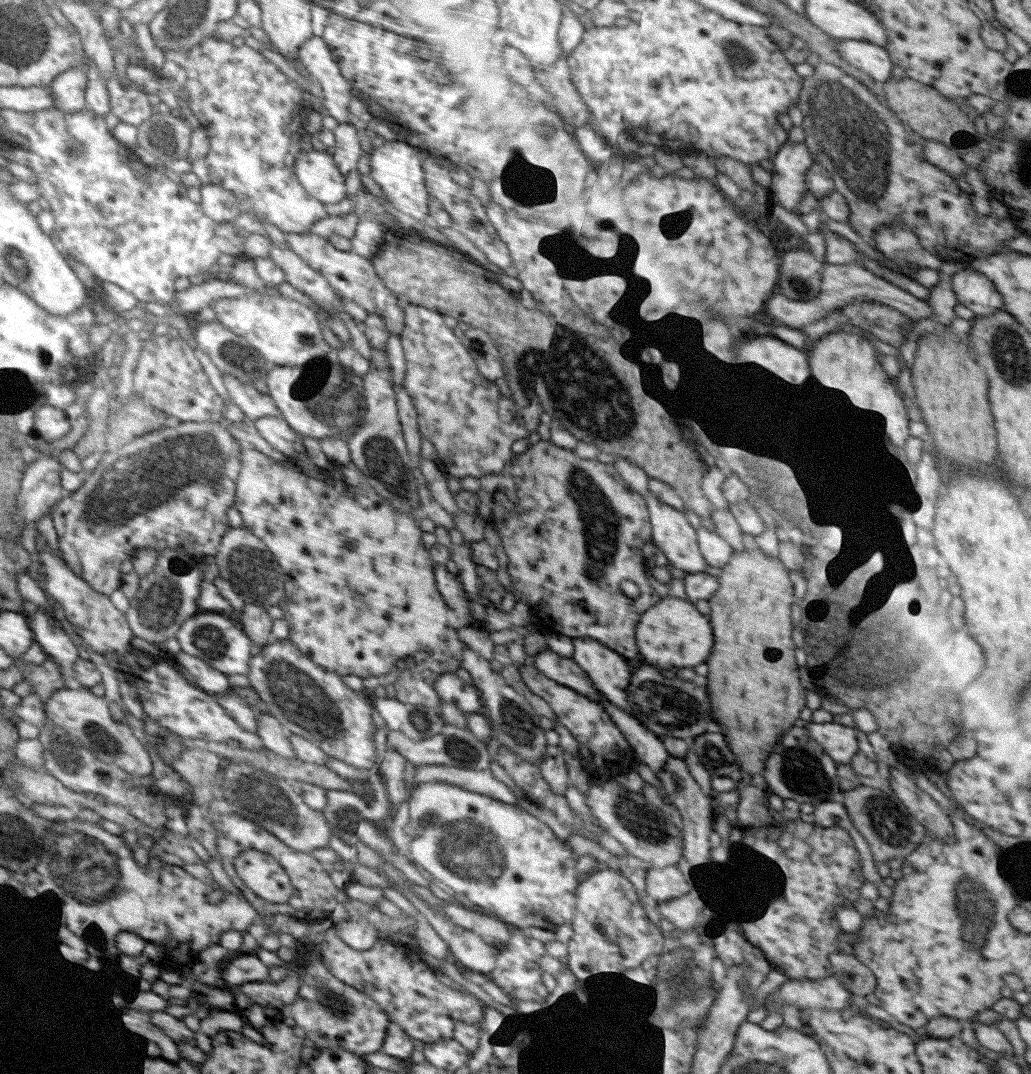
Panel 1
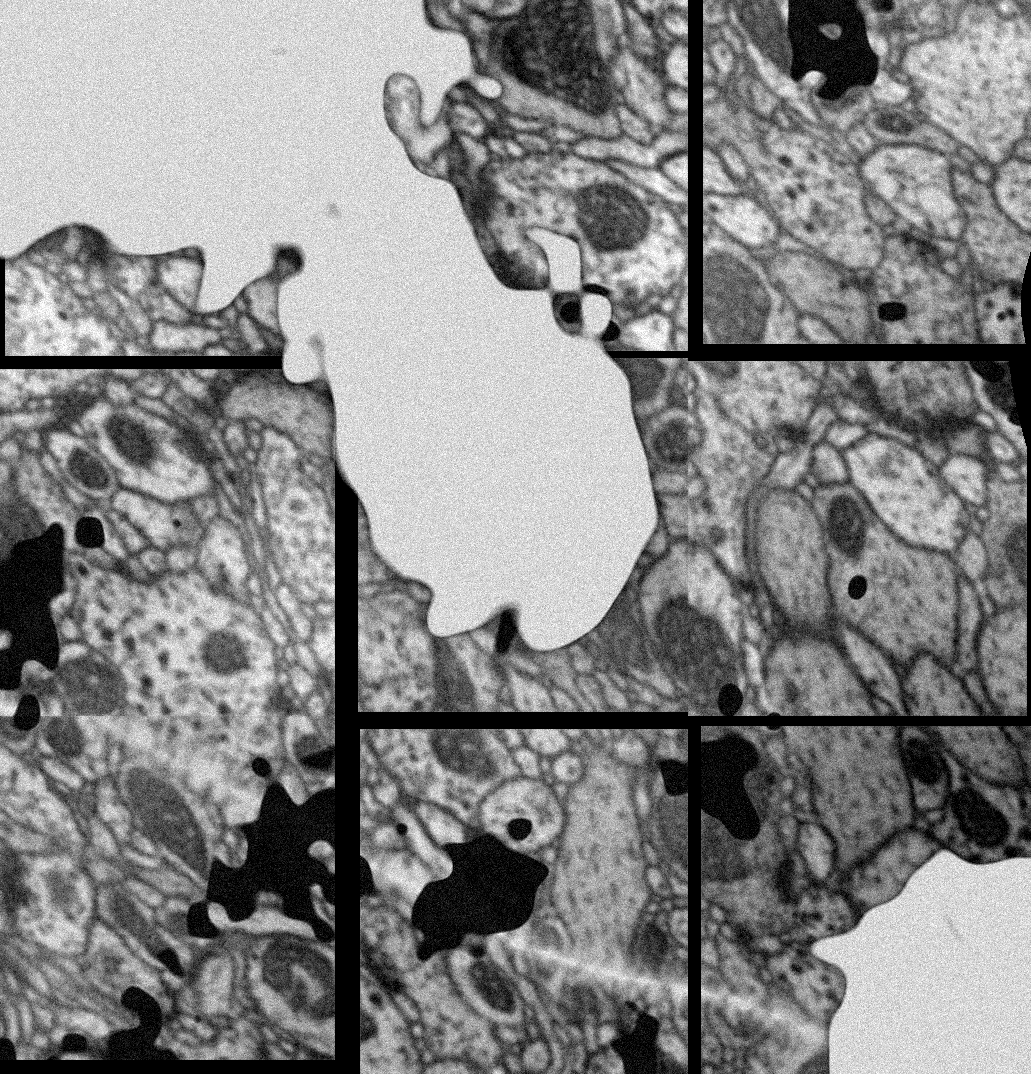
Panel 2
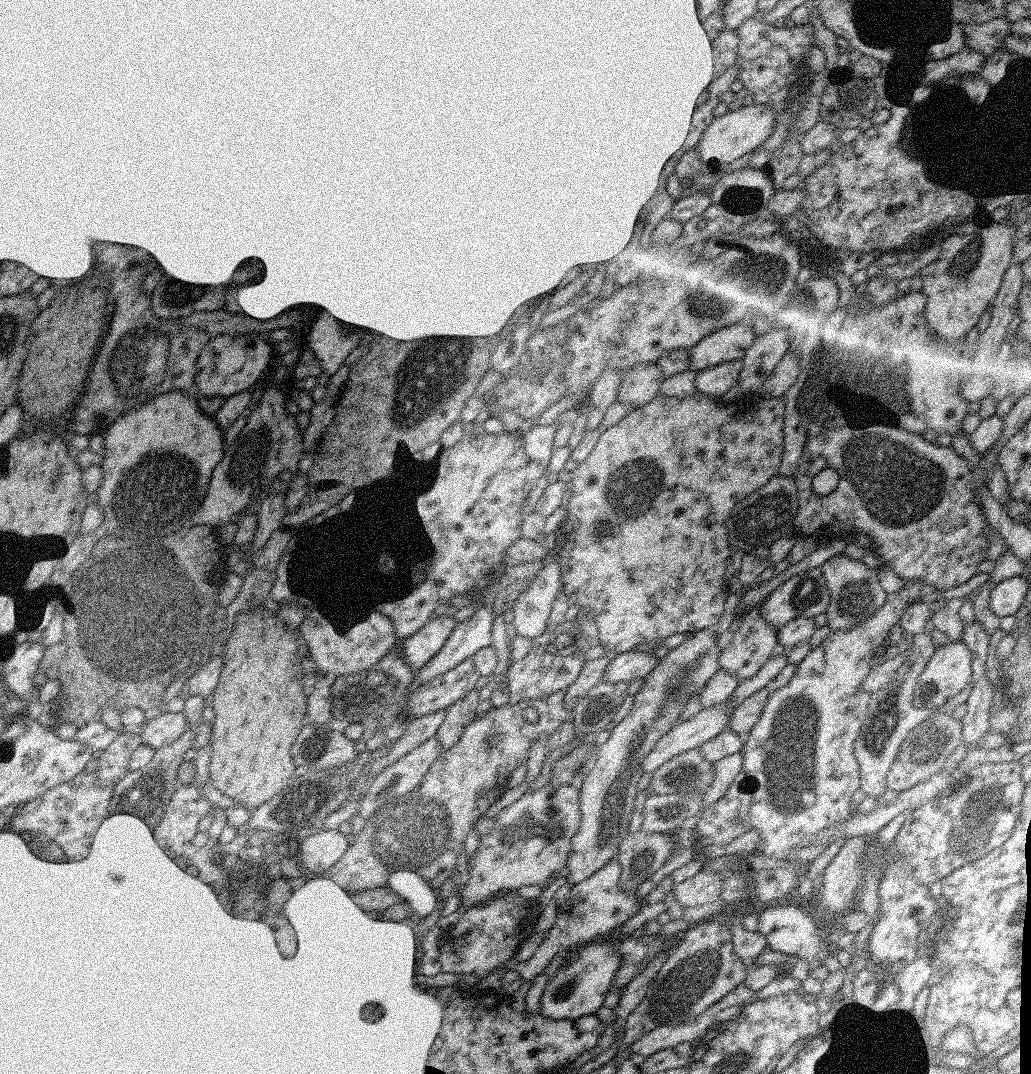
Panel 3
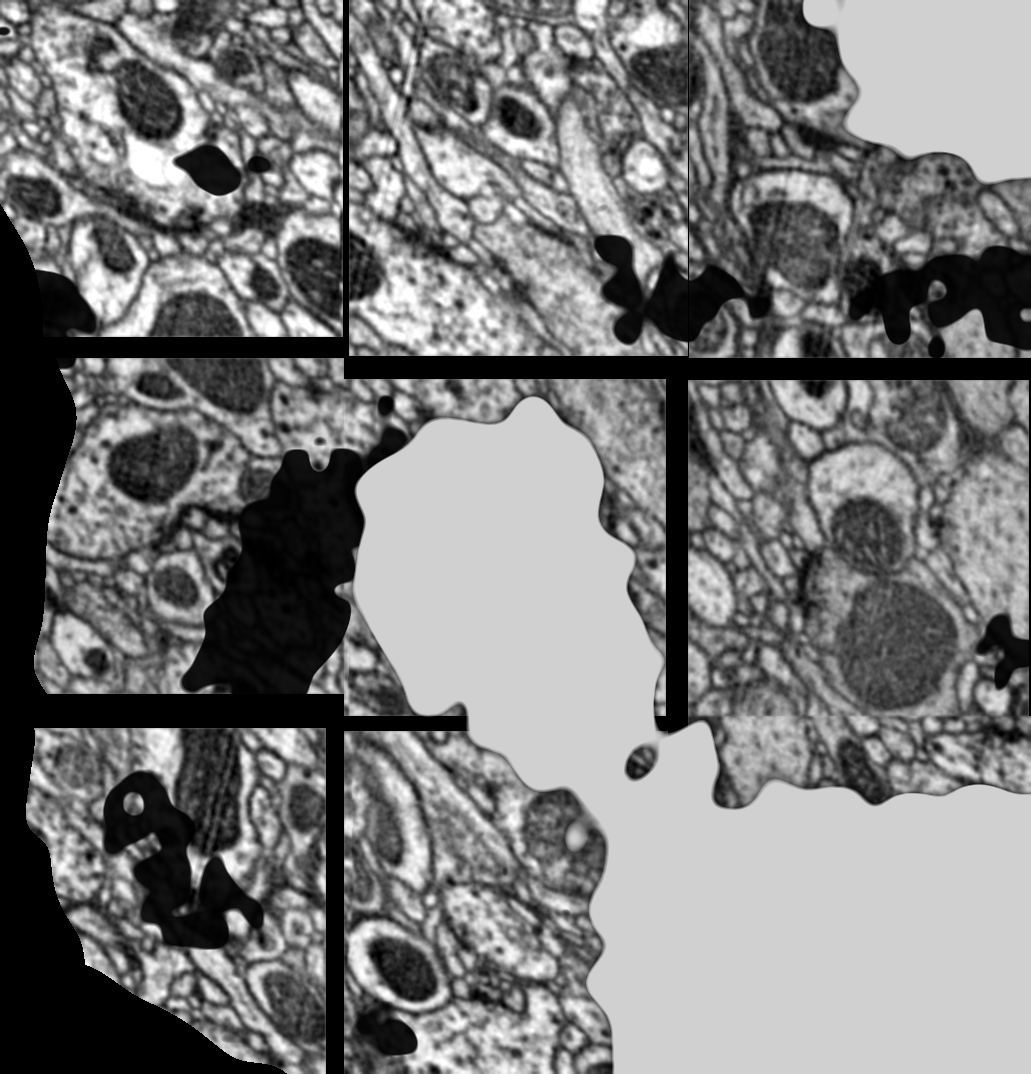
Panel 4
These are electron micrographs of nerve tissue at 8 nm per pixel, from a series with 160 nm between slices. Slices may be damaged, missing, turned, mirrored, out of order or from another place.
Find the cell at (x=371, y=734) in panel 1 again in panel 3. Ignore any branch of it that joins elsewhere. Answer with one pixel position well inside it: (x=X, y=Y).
(x=606, y=798)

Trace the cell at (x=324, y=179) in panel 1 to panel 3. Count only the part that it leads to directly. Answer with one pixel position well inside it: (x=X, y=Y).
(x=729, y=137)

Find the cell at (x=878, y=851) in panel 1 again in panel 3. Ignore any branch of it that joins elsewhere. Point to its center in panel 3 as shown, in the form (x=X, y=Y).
(x=140, y=797)

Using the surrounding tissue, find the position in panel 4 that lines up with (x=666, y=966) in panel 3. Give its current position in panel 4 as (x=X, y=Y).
(x=319, y=992)

